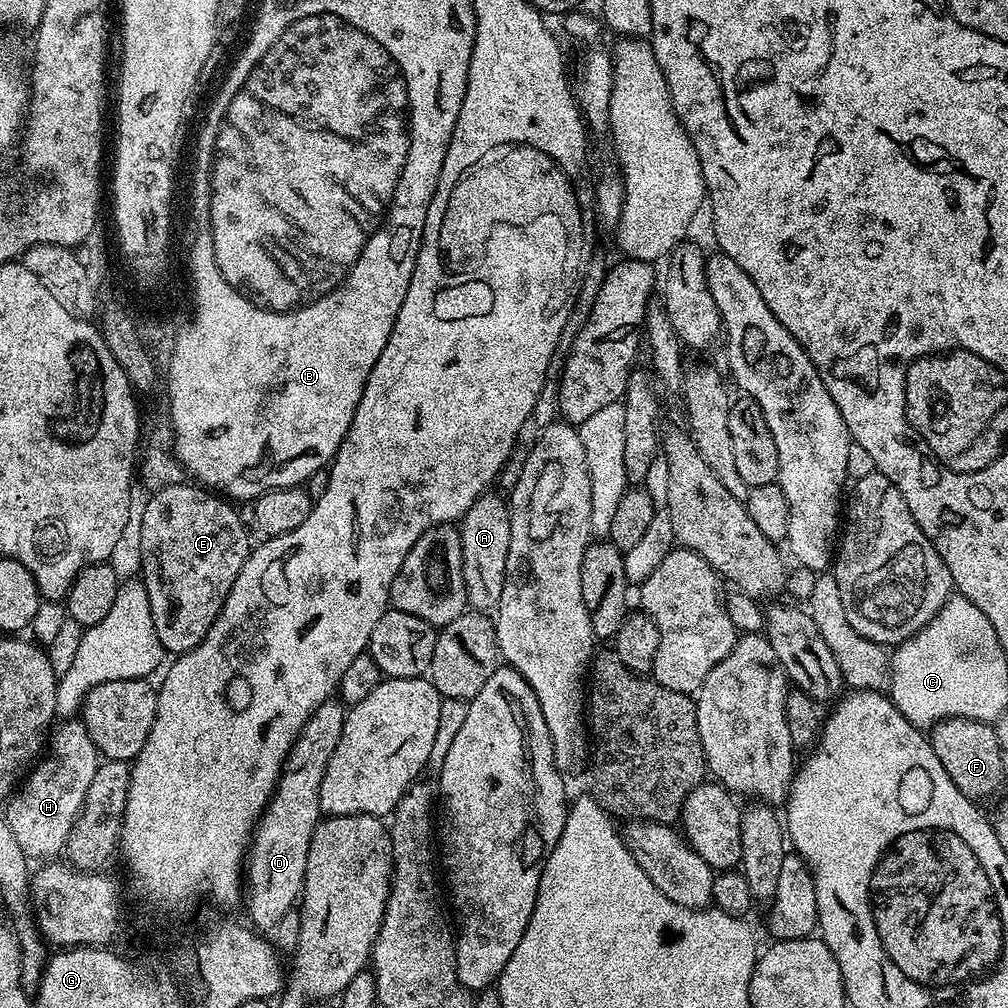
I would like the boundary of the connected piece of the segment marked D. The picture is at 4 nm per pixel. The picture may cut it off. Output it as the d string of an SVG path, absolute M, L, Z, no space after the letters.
M330 698L310 714L306 726L298 734L294 746L290 750L288 759L284 761L284 768L280 772L280 780L276 784L270 802L264 807L256 829L252 831L252 843L246 857L246 883L242 888L242 904L248 907L248 916L252 919L251 927L256 930L271 930L285 914L293 911L304 891L304 875L306 874L306 858L310 854L310 838L314 834L317 824L322 819L320 811L320 787L322 778L326 774L326 766L338 746L338 738L342 738L345 705L339 699Z

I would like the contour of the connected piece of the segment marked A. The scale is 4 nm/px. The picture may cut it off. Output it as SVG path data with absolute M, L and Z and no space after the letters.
M491 495L479 496L458 524L462 538L462 578L466 582L466 598L476 610L492 610L500 603L502 586L506 582L506 554L510 554L510 508L505 497L503 500L500 496Z

